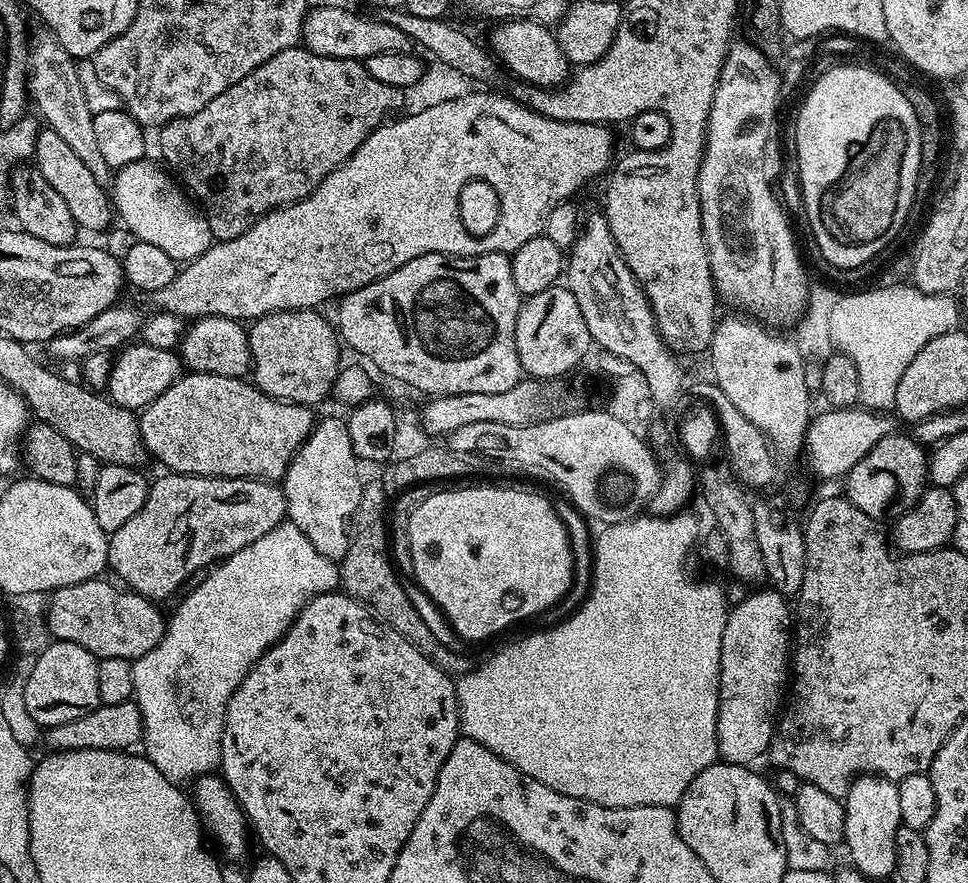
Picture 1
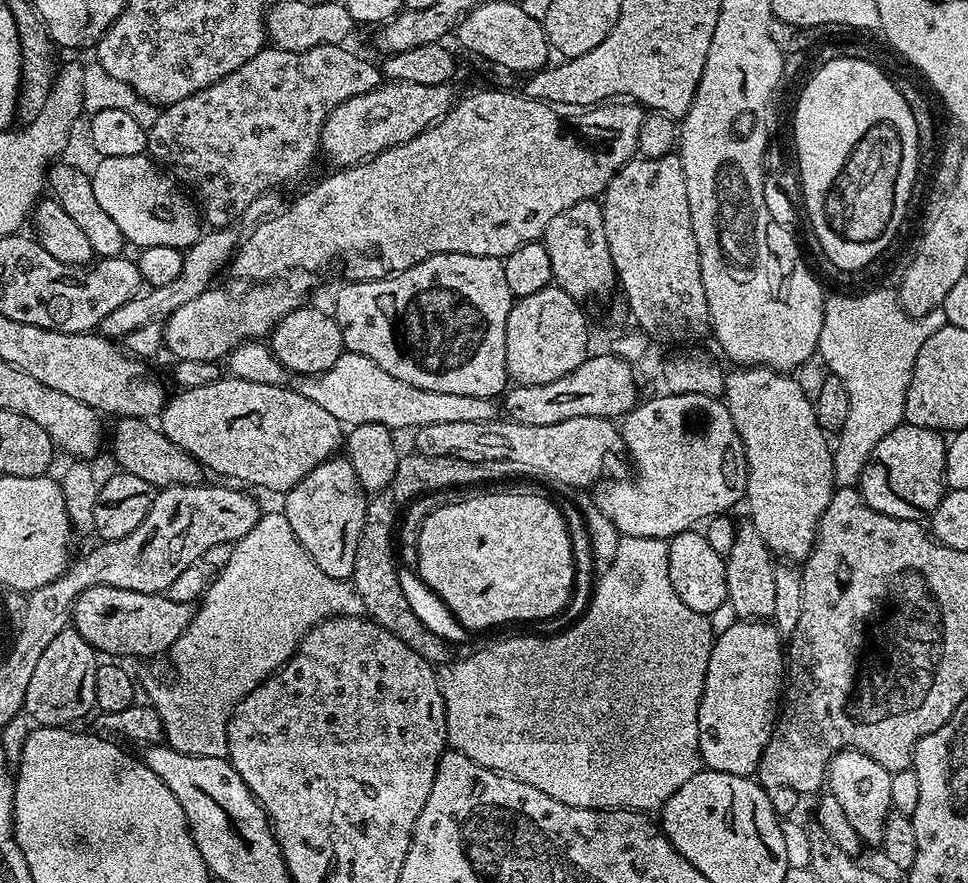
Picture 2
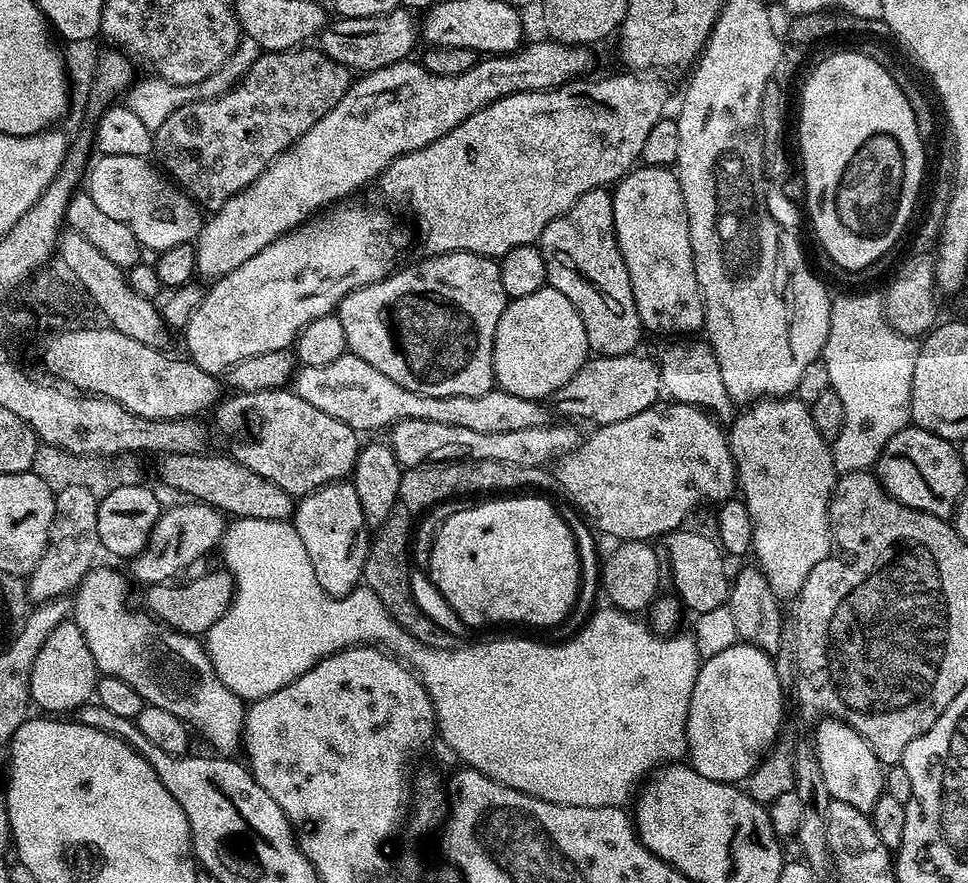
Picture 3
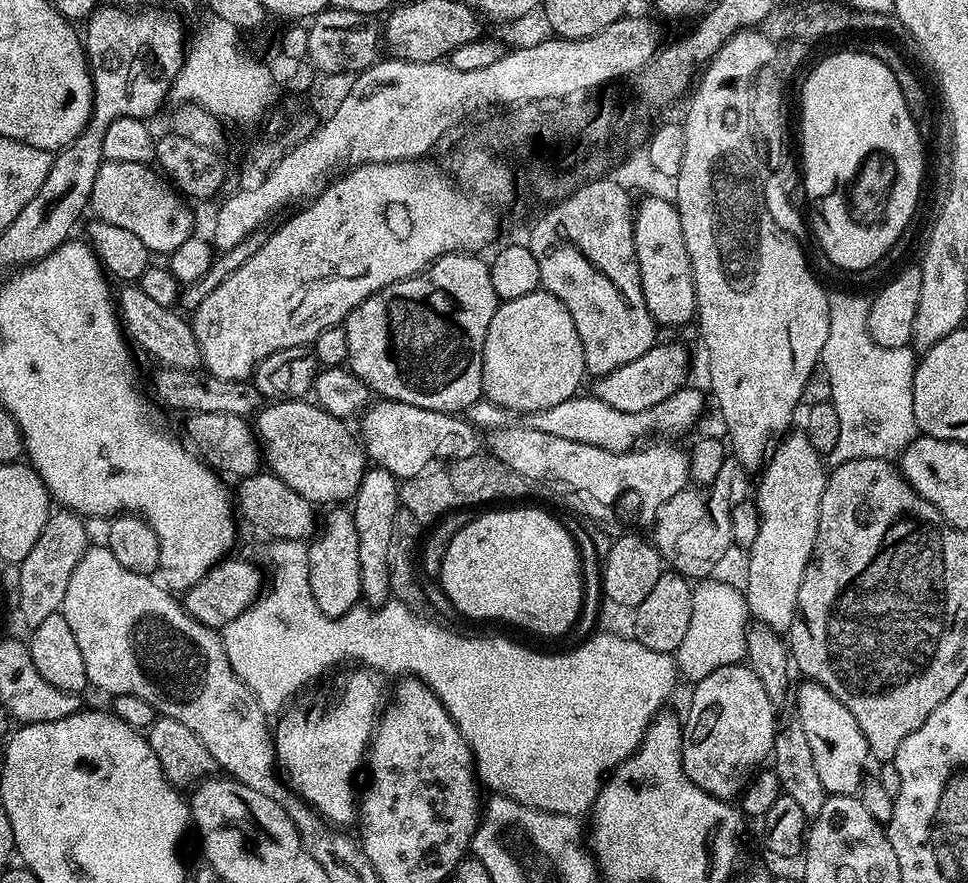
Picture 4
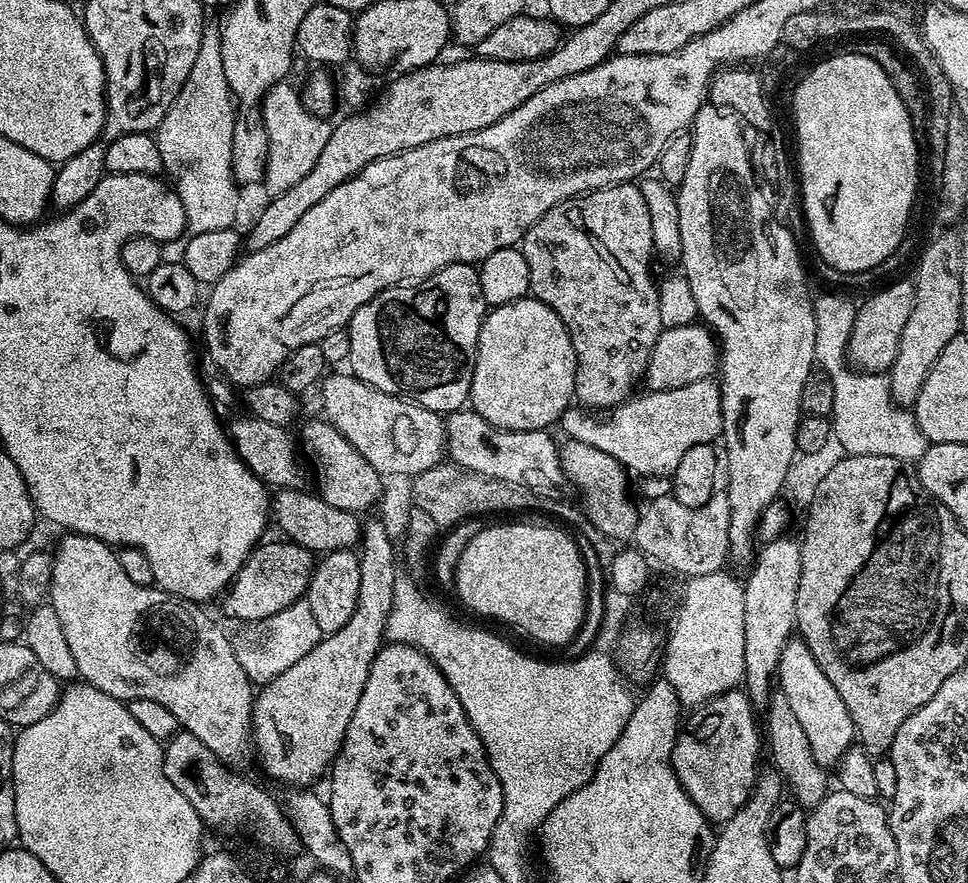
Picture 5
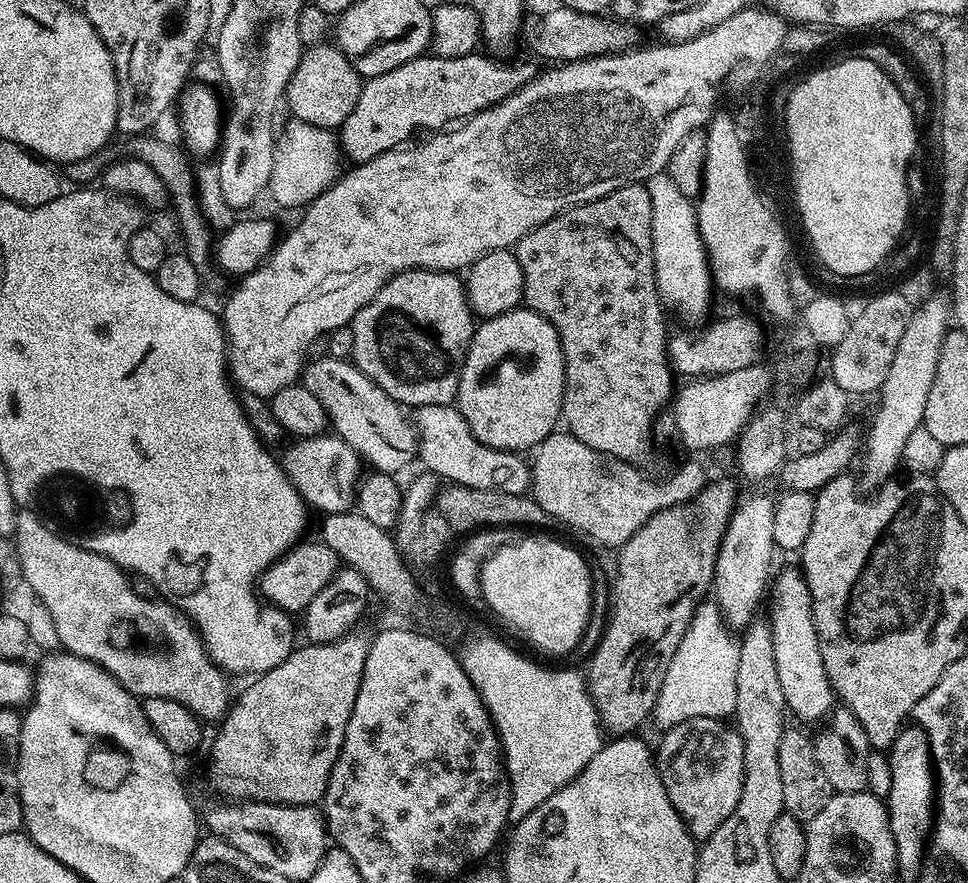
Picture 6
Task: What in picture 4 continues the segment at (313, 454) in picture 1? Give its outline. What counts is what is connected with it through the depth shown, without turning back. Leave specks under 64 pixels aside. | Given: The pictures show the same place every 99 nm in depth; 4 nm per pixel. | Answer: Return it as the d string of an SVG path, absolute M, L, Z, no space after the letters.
M332 506L325 512L328 513L325 516L323 513L323 527L307 545L308 577L314 602L318 602L318 610L322 610L322 614L327 616L341 616L357 607L362 600L362 570L358 566L358 530L354 530L354 518L347 507Z

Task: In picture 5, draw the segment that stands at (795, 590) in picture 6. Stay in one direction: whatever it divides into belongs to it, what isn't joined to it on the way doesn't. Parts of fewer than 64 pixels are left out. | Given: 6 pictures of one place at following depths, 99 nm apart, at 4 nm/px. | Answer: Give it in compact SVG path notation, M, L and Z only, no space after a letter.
M799 638L789 640L786 650L782 650L778 688L784 693L786 702L790 702L798 723L806 733L806 739L810 741L814 750L814 762L818 762L826 770L835 769L846 750L853 747L857 739L856 727L846 710L846 702L838 698L838 690L834 690L830 678L822 674L822 666L814 662L814 654L810 654L810 650Z

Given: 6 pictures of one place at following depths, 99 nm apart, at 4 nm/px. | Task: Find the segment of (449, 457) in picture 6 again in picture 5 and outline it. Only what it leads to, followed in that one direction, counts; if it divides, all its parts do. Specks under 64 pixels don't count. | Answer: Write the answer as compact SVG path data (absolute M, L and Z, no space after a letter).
M461 410L447 413L444 434L446 452L451 463L466 470L486 474L488 478L498 478L498 482L526 486L541 494L547 493L551 484L565 483L557 441L552 441L547 431L502 430L486 422L486 418L482 418L477 412Z

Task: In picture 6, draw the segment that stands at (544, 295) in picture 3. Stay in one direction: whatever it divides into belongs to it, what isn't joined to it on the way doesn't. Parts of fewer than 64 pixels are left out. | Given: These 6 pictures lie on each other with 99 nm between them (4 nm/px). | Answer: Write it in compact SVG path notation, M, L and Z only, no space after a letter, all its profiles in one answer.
M527 306L511 308L509 312L503 312L497 316L489 316L483 322L477 323L472 333L472 341L468 347L468 353L464 359L464 369L458 382L458 394L454 401L454 407L462 414L462 418L466 418L466 426L470 426L474 438L478 438L478 442L498 450L519 452L521 454L527 453L527 448L529 450L535 449L548 435L557 431L564 410L564 355L558 338L558 330L554 330L554 326L549 320L542 318L542 314L532 312Z

